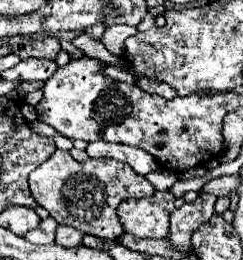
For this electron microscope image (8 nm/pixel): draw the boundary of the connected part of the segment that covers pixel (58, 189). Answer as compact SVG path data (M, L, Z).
M57 149L29 175L29 187L37 205L47 209L57 223L71 225L85 235L95 235L101 239L117 239L123 233L115 213L123 199L151 197L155 193L153 185L143 175L131 171L127 163L113 159L87 159L79 163L69 155L69 151L61 149Z

